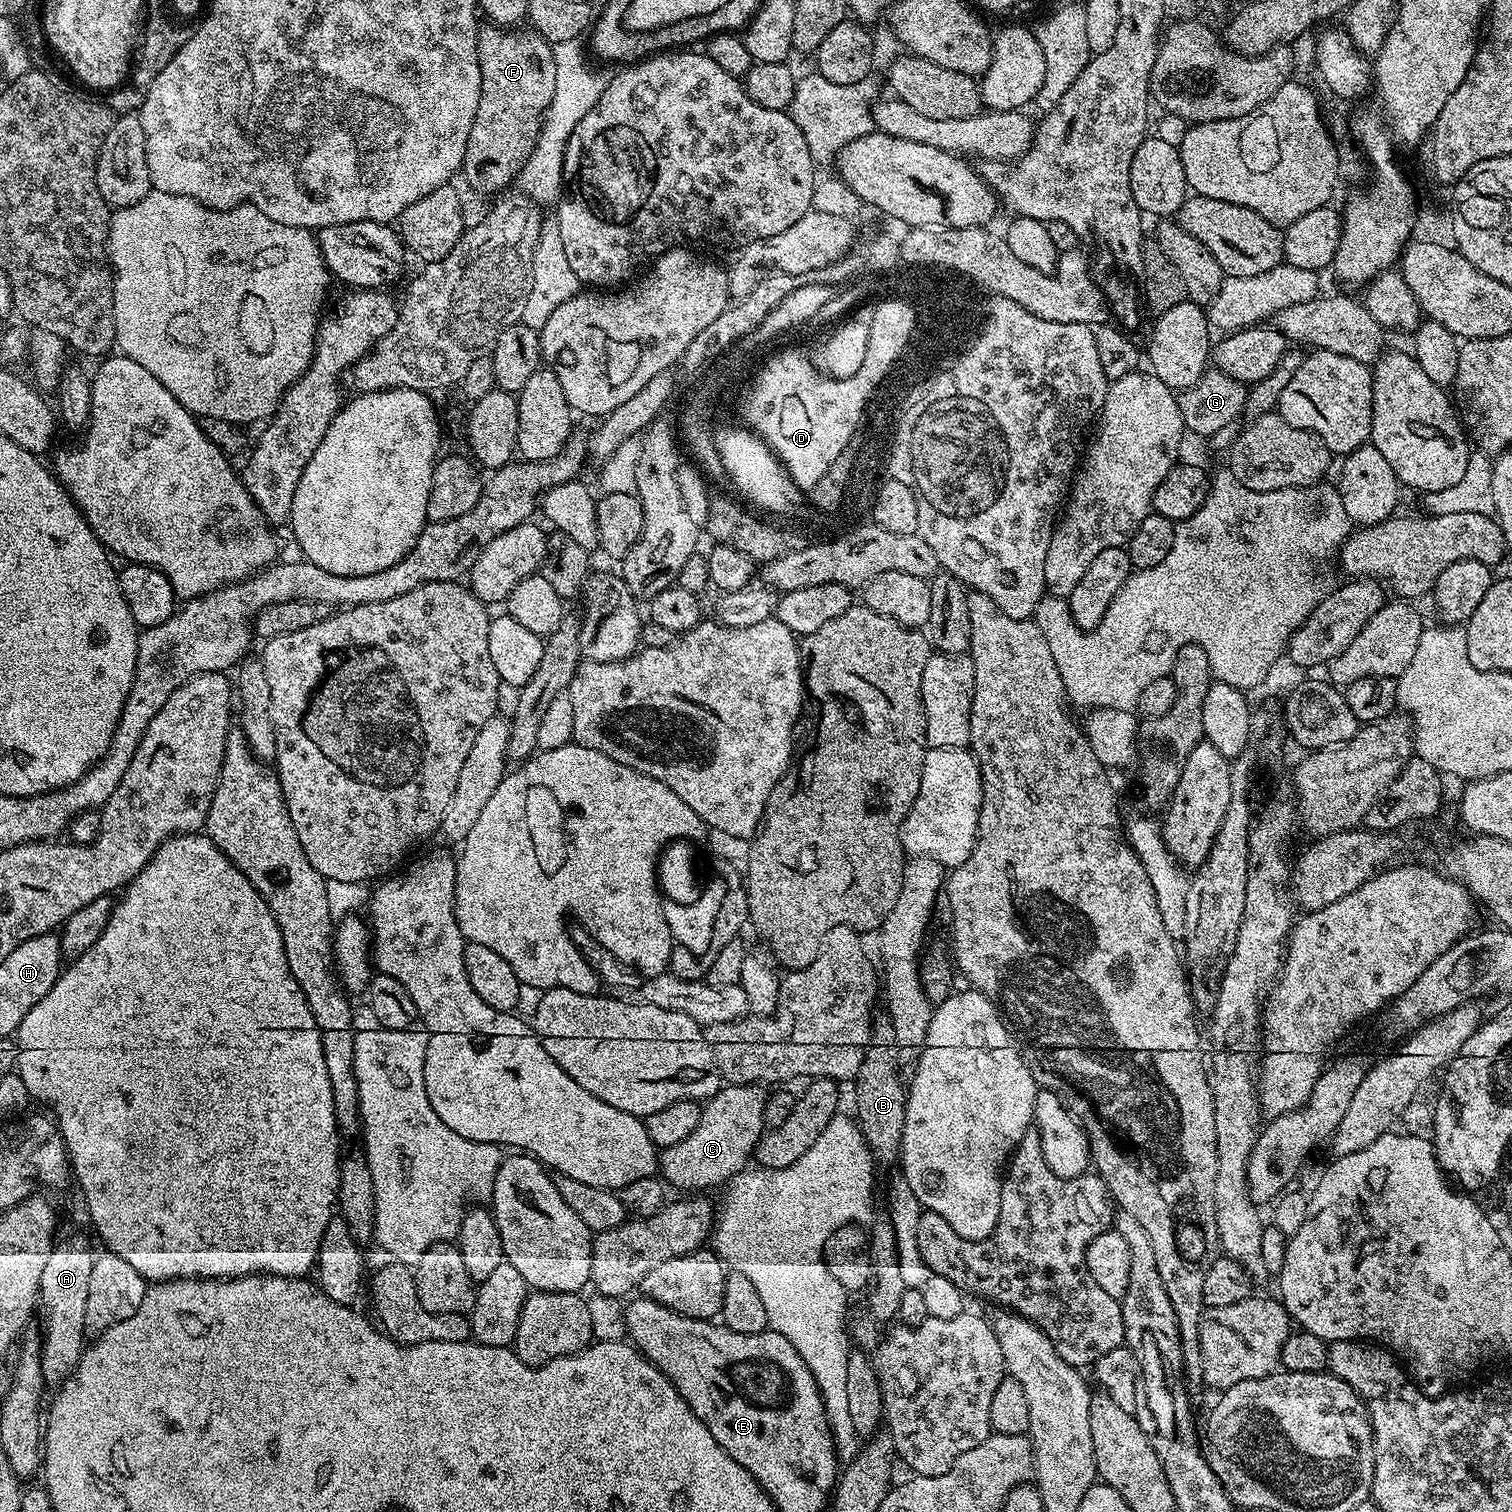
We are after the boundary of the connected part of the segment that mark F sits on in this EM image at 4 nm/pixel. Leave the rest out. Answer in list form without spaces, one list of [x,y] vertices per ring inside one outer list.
[[[481,27],[478,34],[480,93],[474,126],[470,126],[470,138],[466,138],[462,177],[476,192],[500,194],[511,180],[513,183],[519,177],[520,167],[536,149],[540,125],[554,98],[556,67],[552,45],[537,32],[487,27]]]

